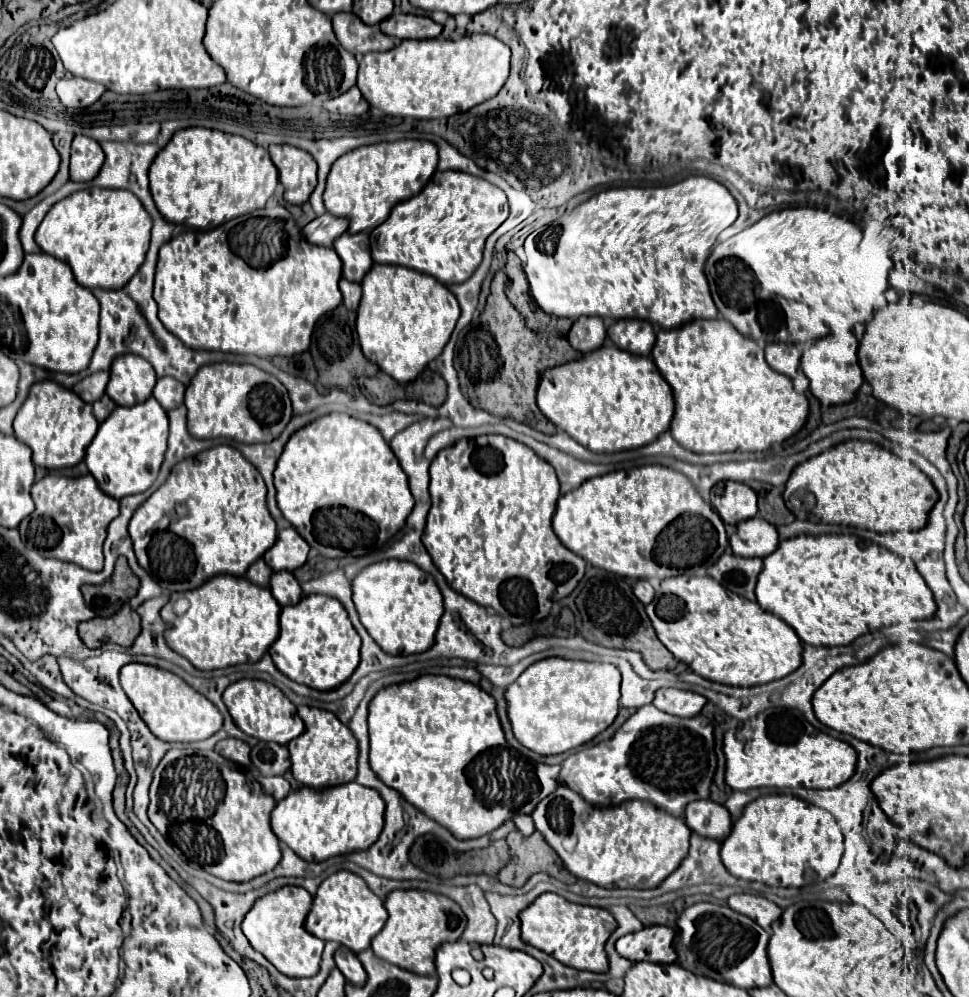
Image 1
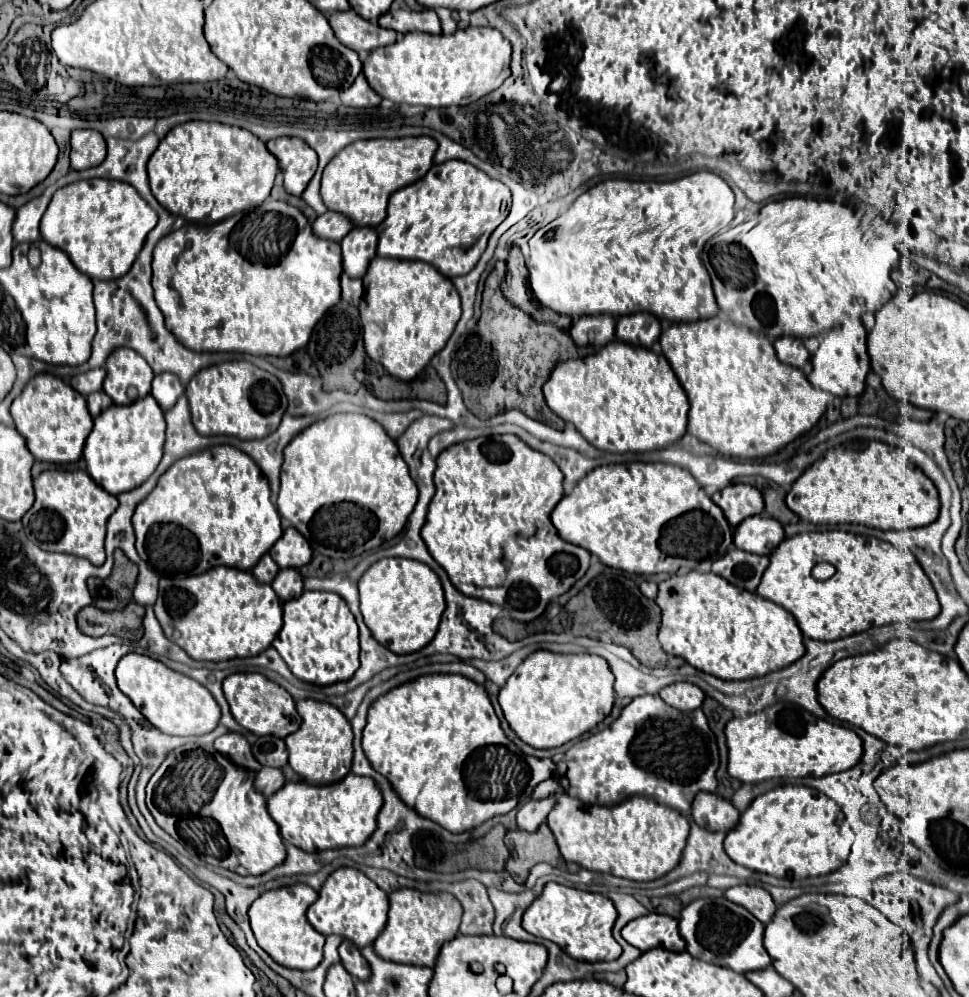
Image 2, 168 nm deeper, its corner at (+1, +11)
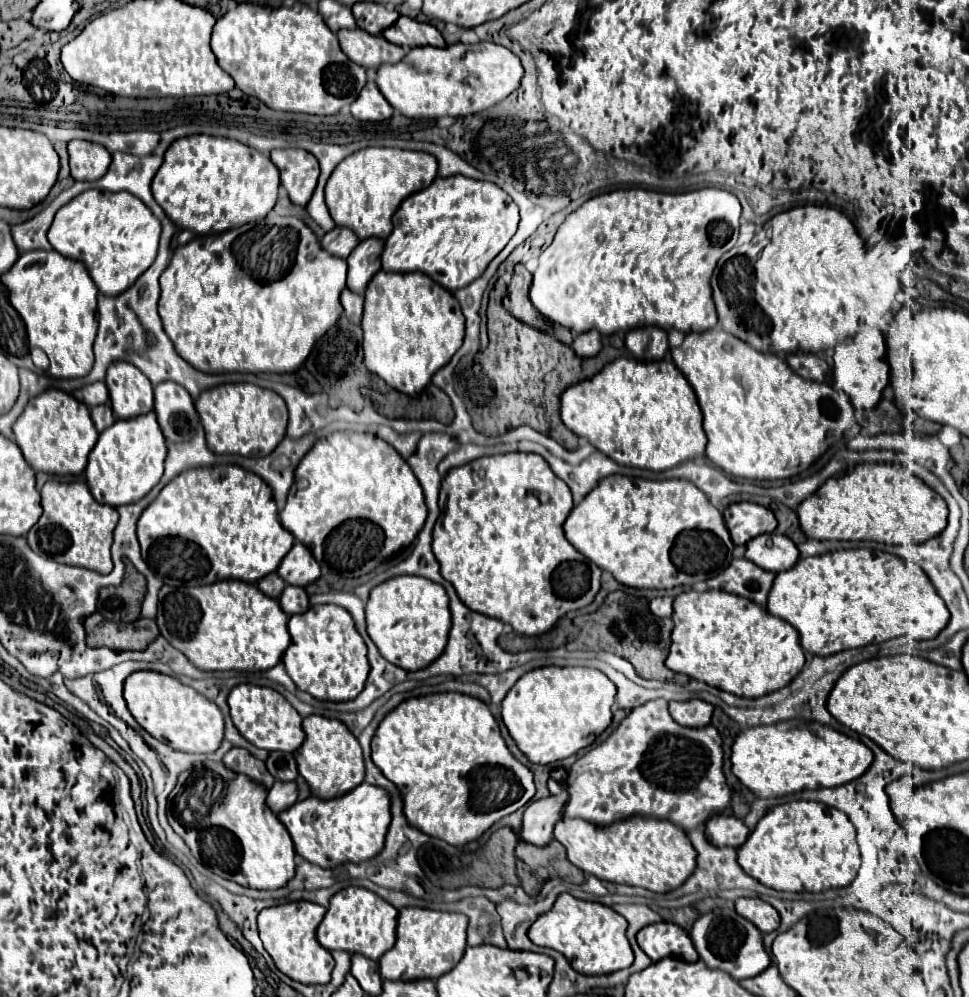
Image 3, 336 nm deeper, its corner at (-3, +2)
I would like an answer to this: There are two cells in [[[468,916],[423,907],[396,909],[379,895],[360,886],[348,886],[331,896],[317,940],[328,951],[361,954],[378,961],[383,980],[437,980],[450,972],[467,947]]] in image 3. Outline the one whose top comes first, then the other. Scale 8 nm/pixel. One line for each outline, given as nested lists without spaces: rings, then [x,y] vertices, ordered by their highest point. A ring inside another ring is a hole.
[[[348,886],[331,896],[324,919],[318,925],[317,940],[328,951],[361,954],[369,960],[379,961],[394,946],[398,914],[399,909],[372,891],[360,886]]]
[[[423,907],[399,909],[394,946],[378,961],[383,980],[435,981],[450,972],[466,951],[468,922],[468,916],[457,912],[437,911]]]

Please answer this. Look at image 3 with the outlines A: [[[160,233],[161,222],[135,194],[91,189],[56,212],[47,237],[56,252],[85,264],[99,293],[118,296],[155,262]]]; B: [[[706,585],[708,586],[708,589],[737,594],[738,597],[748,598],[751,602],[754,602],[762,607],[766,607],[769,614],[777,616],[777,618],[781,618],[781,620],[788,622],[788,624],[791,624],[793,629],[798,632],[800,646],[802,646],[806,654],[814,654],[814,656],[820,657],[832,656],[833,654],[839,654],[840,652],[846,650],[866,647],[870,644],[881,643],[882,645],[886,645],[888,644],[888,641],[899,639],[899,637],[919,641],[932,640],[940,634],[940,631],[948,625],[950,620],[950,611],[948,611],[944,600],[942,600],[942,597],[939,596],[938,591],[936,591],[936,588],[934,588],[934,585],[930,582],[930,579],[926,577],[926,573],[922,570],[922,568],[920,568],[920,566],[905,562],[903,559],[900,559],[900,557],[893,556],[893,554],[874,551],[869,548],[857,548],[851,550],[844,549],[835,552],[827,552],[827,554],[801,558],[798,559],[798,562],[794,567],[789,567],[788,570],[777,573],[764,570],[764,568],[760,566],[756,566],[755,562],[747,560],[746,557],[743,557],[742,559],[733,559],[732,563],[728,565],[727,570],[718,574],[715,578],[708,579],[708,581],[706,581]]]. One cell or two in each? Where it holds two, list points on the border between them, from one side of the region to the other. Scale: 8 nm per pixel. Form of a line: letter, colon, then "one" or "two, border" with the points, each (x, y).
A: one
B: two, border (776, 573), (767, 594), (765, 606)

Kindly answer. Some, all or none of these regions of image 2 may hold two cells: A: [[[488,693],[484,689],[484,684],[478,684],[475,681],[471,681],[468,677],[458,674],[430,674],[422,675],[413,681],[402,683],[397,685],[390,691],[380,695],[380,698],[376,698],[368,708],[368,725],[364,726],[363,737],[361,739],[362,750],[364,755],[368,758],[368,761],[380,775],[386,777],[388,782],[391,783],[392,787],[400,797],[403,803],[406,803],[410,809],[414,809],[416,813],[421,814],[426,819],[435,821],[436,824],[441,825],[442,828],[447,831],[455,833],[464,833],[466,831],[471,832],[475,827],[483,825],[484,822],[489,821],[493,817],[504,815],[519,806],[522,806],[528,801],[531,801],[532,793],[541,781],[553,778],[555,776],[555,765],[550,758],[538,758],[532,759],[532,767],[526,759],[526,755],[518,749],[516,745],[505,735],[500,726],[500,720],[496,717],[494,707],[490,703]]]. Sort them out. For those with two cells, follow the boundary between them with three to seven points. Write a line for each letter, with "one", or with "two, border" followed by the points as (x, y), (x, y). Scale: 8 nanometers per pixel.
A: one

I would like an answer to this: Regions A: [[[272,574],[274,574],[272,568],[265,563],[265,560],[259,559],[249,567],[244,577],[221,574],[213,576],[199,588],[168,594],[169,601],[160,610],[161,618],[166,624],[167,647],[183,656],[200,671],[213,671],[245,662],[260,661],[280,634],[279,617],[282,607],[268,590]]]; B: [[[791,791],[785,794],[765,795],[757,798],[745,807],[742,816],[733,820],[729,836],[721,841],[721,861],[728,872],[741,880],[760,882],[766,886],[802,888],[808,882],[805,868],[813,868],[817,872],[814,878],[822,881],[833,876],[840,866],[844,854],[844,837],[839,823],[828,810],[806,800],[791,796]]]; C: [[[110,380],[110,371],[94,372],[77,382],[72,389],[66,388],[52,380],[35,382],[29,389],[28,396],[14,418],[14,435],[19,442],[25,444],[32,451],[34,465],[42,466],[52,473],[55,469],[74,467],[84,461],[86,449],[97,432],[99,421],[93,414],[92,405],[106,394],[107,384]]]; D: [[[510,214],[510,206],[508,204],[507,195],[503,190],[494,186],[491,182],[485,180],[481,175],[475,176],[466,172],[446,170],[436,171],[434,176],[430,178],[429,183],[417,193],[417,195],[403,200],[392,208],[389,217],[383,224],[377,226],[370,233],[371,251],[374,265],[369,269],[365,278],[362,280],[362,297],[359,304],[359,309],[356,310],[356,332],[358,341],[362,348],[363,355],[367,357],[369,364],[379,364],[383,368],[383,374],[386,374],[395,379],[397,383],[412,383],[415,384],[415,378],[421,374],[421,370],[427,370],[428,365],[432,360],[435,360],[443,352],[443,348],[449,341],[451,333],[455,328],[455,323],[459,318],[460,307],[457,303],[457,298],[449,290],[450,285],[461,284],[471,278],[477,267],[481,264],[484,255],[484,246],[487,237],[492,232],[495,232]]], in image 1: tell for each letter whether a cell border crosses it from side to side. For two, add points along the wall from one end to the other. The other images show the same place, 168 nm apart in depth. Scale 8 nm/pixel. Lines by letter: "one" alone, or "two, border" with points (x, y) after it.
A: two, border (244, 577), (247, 577), (258, 586), (267, 588)
B: one
C: two, border (71, 391), (74, 391), (86, 403), (91, 405)
D: two, border (374, 263), (405, 265), (431, 275), (447, 287)

